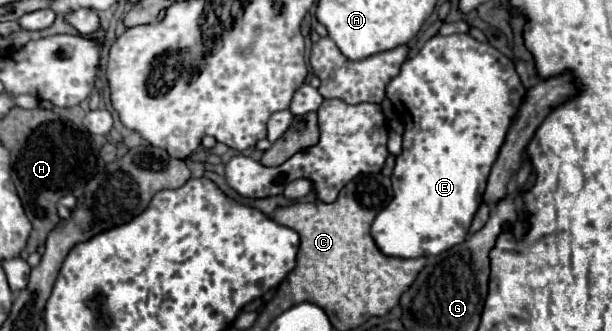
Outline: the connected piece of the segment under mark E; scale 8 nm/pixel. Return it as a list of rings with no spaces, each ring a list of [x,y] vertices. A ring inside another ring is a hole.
[[[468,34],[434,36],[414,58],[402,64],[400,74],[386,86],[386,98],[394,104],[400,120],[404,122],[402,152],[396,156],[392,172],[394,200],[372,224],[372,238],[386,256],[432,256],[464,242],[472,218],[482,202],[488,172],[522,96],[524,86],[512,60],[490,44],[478,42]]]

